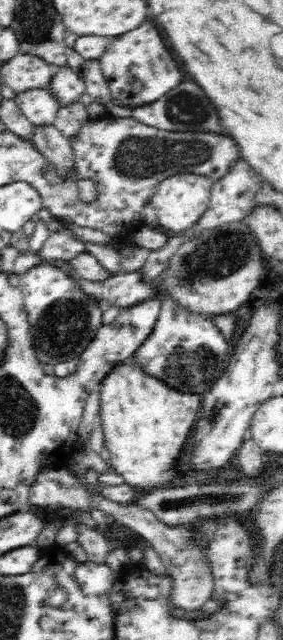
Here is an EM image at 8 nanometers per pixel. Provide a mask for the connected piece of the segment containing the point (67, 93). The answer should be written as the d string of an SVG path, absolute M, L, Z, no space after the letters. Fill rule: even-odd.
M67 65L55 69L55 75L47 87L59 107L69 107L81 99L86 93L85 84L81 77L71 71Z

